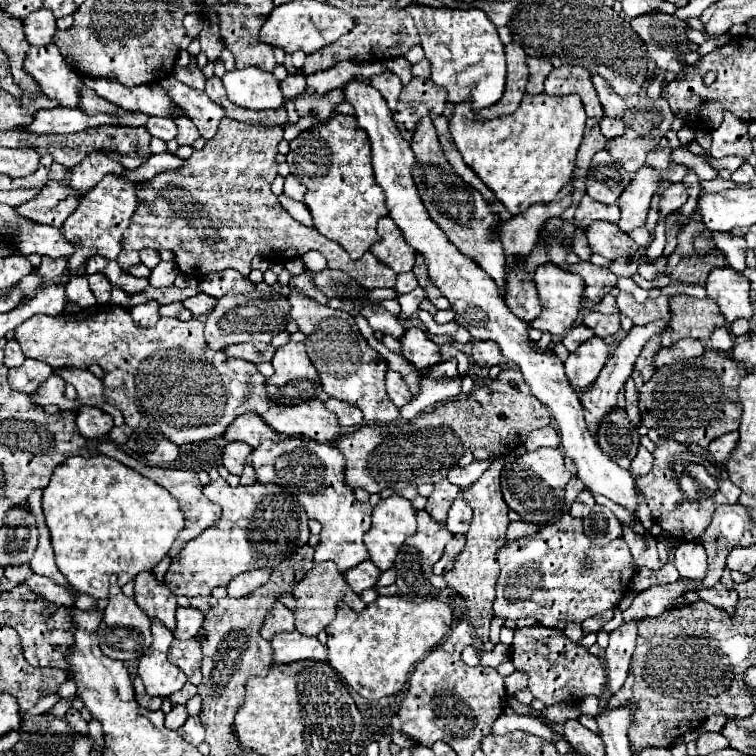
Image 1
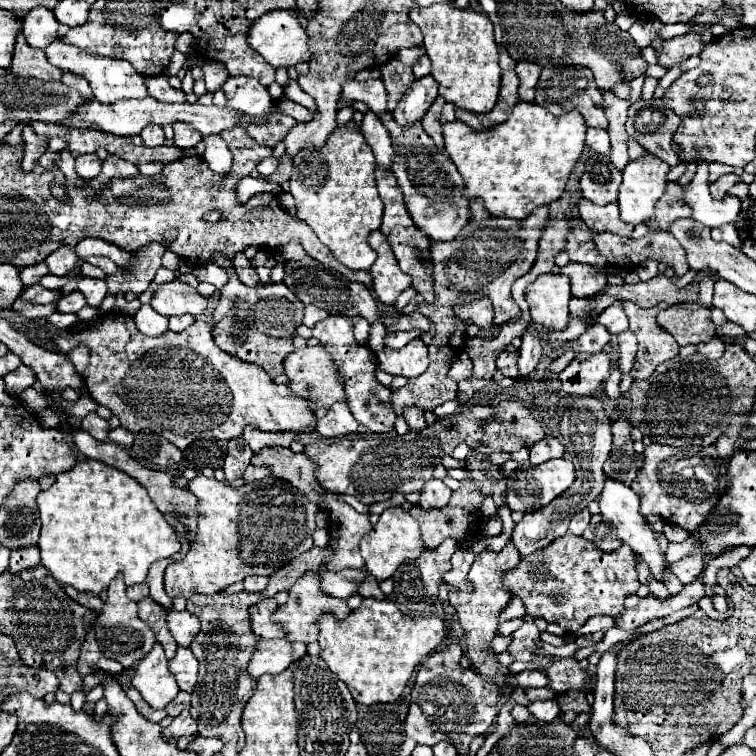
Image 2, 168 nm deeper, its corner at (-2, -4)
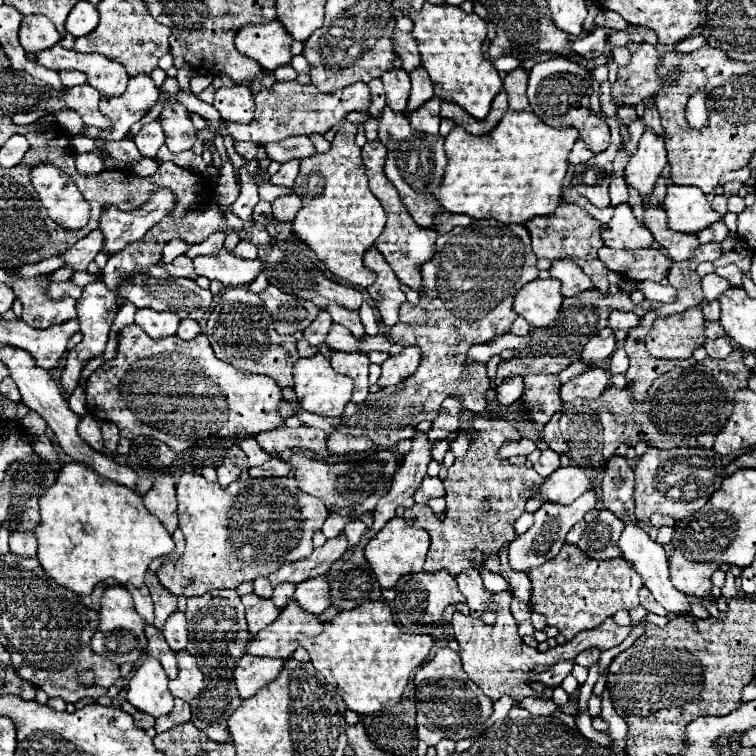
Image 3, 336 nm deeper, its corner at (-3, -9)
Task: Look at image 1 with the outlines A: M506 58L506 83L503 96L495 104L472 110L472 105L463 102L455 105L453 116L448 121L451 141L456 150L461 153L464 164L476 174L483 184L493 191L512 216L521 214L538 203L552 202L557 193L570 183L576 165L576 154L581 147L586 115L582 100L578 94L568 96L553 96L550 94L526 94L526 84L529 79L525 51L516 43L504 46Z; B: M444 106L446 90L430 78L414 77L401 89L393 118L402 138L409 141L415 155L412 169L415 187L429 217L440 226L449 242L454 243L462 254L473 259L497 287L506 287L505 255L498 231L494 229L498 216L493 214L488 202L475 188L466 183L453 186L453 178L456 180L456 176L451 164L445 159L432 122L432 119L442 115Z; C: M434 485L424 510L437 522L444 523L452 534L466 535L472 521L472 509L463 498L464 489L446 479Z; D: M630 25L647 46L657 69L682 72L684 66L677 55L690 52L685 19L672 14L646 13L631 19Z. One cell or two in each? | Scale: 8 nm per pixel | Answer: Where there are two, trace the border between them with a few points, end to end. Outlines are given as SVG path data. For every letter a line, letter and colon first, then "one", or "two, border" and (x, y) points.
A: two, border (525, 93), (519, 105), (506, 115), (487, 119), (479, 116), (476, 111)
B: two, border (431, 119), (424, 116), (416, 124), (410, 142)
C: two, border (460, 489), (448, 509), (444, 523)
D: one

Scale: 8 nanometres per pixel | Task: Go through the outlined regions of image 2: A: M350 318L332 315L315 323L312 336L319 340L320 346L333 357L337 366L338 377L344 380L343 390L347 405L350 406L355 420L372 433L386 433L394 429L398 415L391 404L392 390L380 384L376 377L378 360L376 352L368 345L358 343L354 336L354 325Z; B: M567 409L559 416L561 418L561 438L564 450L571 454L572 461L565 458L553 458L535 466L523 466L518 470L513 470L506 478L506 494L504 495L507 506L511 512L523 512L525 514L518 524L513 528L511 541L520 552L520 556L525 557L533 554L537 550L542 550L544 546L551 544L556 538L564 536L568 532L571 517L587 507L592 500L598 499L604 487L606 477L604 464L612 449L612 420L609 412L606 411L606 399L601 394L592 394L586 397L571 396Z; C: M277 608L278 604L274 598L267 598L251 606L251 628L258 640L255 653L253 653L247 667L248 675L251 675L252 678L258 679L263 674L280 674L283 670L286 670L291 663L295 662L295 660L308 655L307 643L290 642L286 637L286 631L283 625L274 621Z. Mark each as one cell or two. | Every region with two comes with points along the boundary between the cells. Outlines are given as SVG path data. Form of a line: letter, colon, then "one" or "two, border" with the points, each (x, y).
A: one
B: two, border (572, 460), (575, 476), (570, 485), (547, 505), (534, 512), (525, 514)
C: two, border (286, 637), (272, 638), (258, 641)

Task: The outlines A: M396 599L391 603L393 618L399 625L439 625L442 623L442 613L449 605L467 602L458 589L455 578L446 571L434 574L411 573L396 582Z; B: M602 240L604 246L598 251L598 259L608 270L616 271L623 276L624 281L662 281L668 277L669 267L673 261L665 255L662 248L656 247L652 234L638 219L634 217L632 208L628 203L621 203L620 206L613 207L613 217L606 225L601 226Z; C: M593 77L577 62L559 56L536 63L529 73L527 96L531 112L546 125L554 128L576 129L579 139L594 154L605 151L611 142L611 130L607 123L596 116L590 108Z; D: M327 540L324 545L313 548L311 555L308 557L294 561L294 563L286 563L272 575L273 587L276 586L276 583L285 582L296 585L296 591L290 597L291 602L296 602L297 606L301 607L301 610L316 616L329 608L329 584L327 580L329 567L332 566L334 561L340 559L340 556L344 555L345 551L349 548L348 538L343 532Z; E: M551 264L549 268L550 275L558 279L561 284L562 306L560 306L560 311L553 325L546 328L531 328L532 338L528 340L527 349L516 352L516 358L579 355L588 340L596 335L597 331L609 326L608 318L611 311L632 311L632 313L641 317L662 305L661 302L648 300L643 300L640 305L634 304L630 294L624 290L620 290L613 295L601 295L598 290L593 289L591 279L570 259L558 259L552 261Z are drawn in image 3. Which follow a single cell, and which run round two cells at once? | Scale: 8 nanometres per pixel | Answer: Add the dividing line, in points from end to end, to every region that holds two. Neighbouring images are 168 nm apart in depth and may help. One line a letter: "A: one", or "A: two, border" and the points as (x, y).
A: one
B: two, border (604, 246), (629, 249), (653, 248)
C: one
D: two, border (326, 575), (307, 578), (301, 580), (296, 585)
E: two, border (592, 288), (577, 294), (563, 298)

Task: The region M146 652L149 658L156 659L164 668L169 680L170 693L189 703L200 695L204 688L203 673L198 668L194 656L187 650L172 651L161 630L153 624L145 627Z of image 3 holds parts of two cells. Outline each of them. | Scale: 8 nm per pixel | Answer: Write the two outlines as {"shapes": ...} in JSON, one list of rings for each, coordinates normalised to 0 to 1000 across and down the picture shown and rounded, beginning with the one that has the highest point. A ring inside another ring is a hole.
{"shapes":[[[[201,824],[194,825],[192,840],[194,845],[192,865],[212,877],[217,884],[222,899],[234,898],[237,886],[231,861],[228,861],[222,851],[218,849],[213,833],[208,832],[208,828],[202,828]]],[[[247,860],[231,862],[237,892],[234,898],[224,899],[225,917],[250,930],[265,919],[270,910],[269,890],[262,884],[257,868]]]]}

